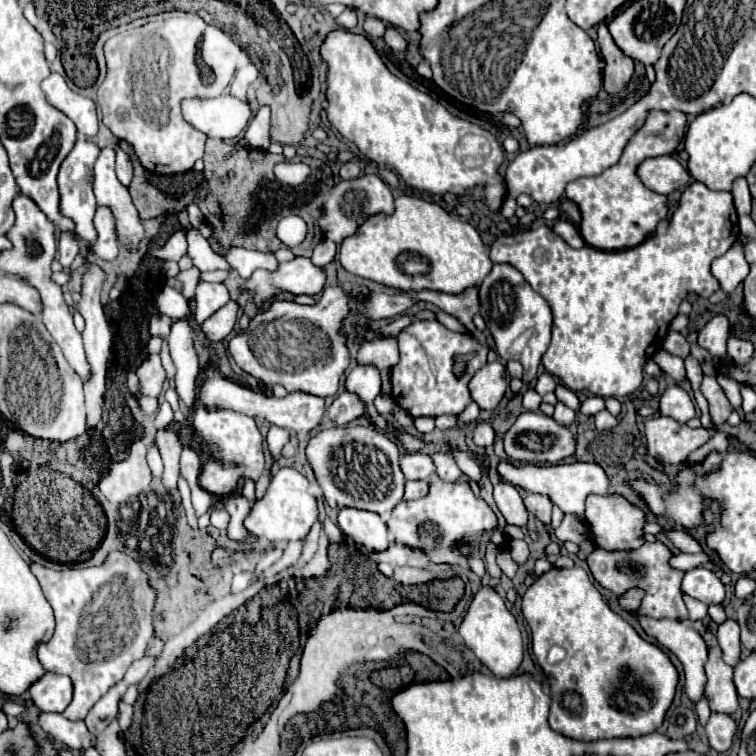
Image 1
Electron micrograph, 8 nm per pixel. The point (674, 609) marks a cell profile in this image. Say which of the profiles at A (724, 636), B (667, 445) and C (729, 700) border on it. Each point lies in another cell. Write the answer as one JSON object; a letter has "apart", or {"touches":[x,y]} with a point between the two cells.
{"A":"apart","B":"apart","C":"apart"}

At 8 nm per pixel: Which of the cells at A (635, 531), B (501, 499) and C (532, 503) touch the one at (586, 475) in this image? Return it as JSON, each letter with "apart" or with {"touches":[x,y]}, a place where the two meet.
{"A":{"touches":[590,495]},"B":{"touches":[507,481]},"C":{"touches":[542,494]}}

